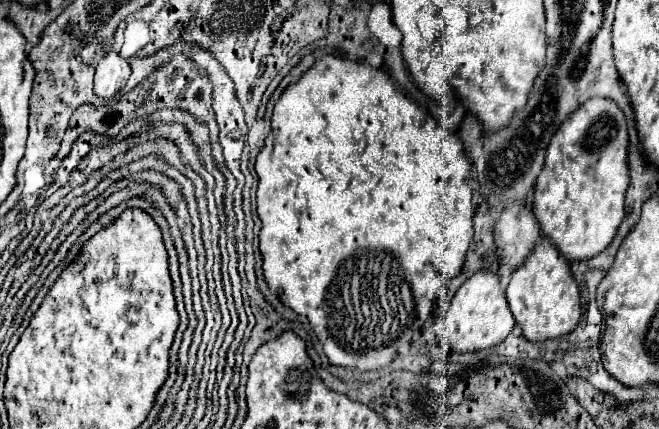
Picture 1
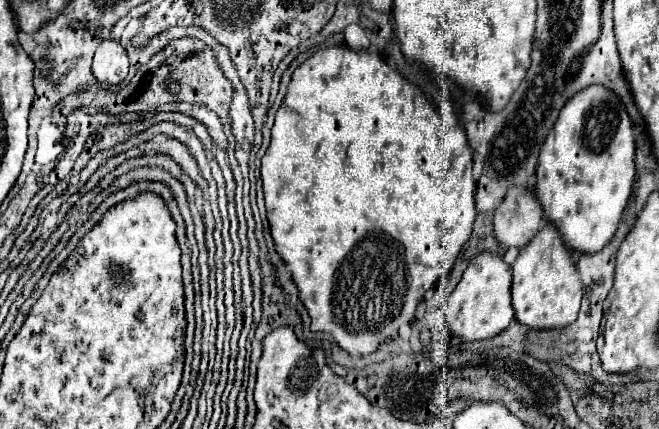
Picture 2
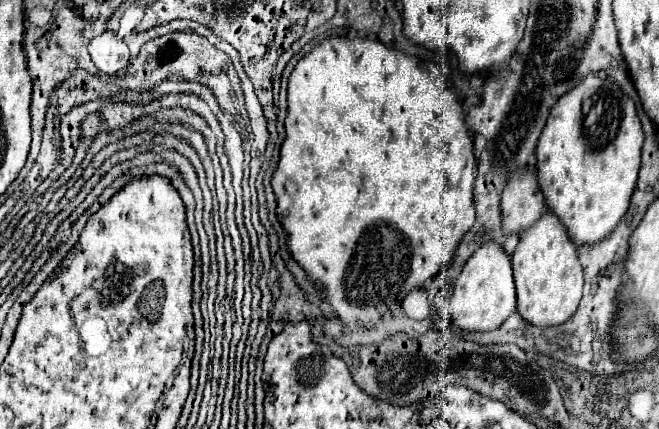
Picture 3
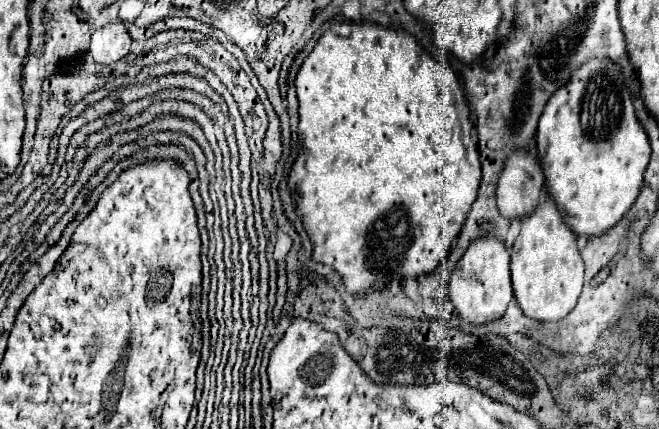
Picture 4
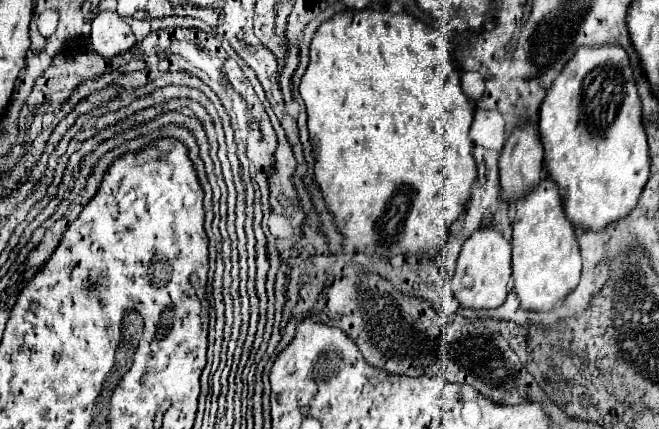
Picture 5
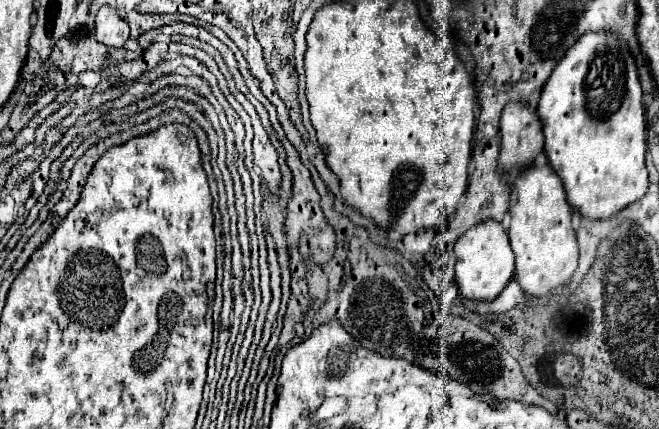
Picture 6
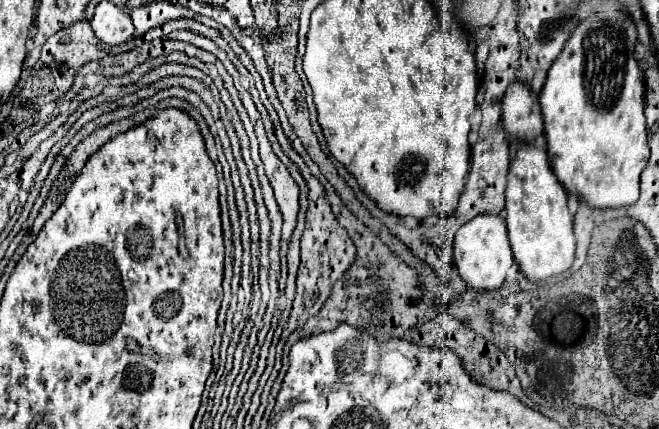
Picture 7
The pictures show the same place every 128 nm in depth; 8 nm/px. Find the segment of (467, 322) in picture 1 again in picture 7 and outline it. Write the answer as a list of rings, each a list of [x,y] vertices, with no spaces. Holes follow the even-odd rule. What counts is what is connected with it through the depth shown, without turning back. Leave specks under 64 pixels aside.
[[[480,214],[466,222],[454,238],[454,266],[460,274],[460,278],[472,286],[478,292],[490,292],[498,290],[502,282],[506,280],[506,274],[510,266],[514,264],[514,256],[510,244],[508,244],[508,234],[506,234],[506,222],[502,216],[492,216],[492,214]]]

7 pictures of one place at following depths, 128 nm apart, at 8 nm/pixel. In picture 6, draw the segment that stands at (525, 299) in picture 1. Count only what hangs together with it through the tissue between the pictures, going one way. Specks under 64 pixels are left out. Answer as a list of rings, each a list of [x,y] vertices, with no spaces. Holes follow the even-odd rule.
[[[548,164],[532,166],[514,180],[510,196],[510,244],[516,254],[516,280],[530,296],[546,296],[550,290],[570,282],[578,266],[578,244],[570,224],[572,208],[566,202],[564,186]]]

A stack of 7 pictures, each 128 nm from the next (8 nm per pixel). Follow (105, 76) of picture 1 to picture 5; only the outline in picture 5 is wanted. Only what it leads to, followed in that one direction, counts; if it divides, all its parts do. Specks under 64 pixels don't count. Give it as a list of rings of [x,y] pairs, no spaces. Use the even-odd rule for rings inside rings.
[[[100,12],[92,20],[92,50],[102,58],[114,58],[136,44],[132,28],[116,12]]]

